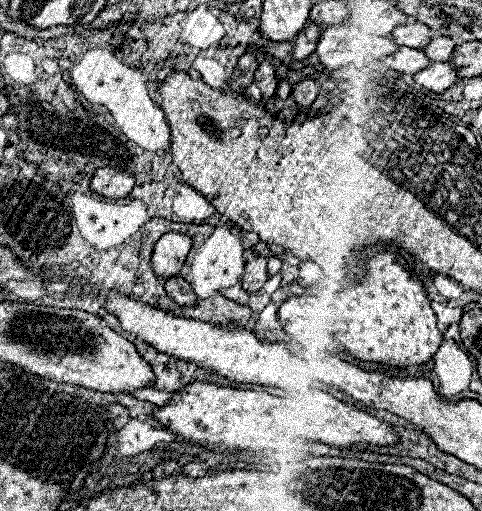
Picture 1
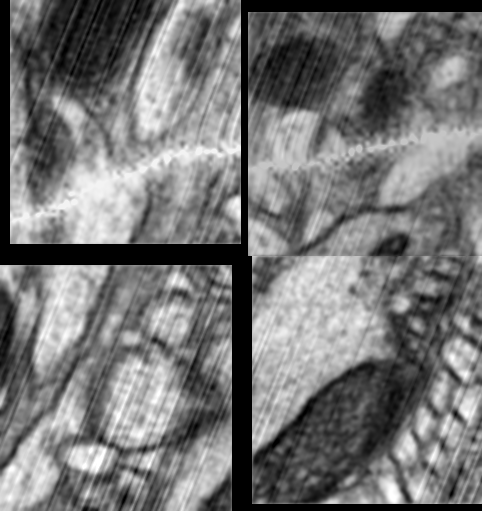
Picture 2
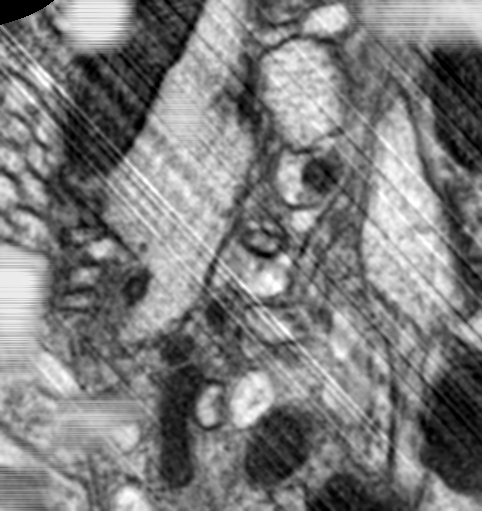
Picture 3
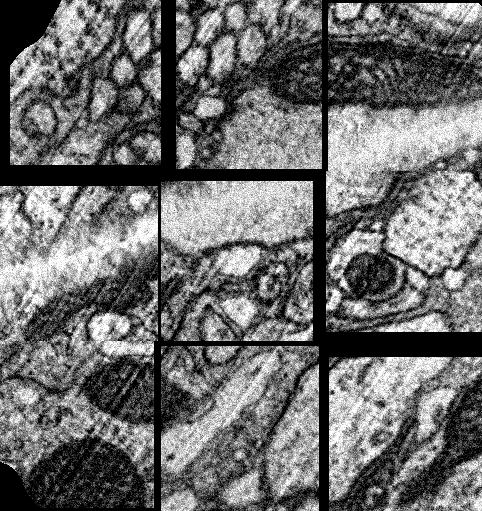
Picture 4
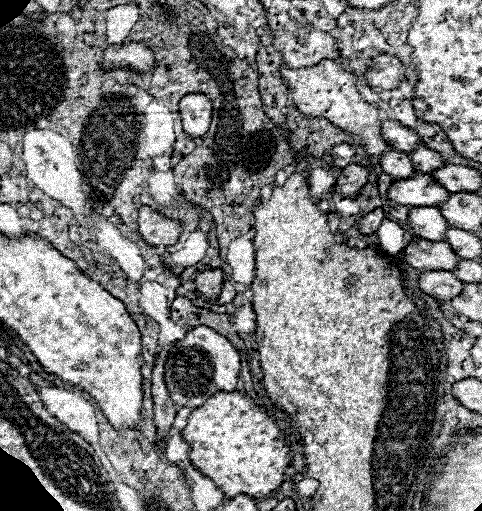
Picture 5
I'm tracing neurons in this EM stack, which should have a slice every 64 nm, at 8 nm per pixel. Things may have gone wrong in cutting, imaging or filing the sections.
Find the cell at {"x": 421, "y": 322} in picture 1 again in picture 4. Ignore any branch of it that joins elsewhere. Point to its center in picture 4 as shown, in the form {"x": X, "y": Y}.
{"x": 445, "y": 214}

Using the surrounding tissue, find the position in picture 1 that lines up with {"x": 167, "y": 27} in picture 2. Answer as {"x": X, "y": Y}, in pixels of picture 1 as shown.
{"x": 30, "y": 360}

